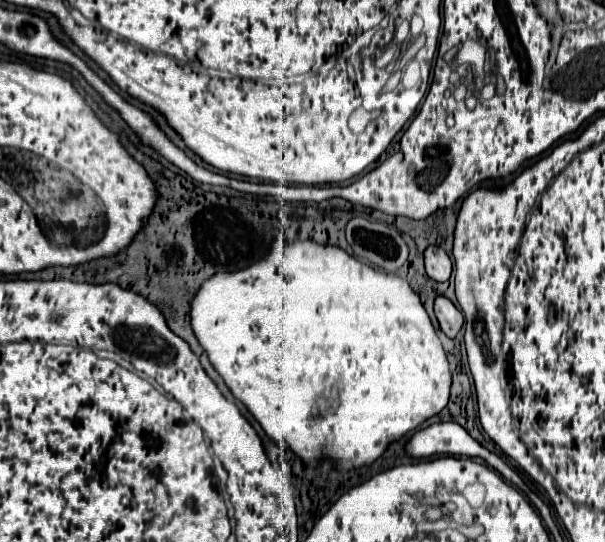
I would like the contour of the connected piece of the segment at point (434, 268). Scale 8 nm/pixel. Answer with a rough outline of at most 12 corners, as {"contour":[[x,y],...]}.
{"contour":[[428,247],[426,273],[438,283],[450,279],[454,265],[442,247]]}

